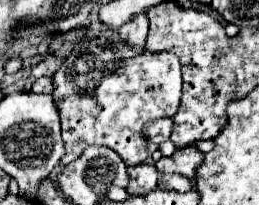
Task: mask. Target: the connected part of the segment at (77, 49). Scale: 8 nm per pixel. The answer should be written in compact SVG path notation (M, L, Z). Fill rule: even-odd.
M102 29L96 35L84 35L60 65L54 75L54 103L62 123L62 139L66 153L60 159L60 165L66 165L79 157L90 145L102 145L114 149L126 165L140 165L148 157L148 141L142 135L142 129L148 121L160 117L174 117L180 107L182 95L182 73L180 59L174 53L136 53L134 49L118 41L118 31Z

